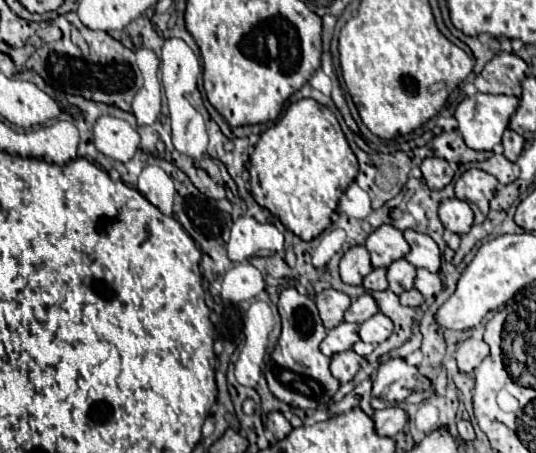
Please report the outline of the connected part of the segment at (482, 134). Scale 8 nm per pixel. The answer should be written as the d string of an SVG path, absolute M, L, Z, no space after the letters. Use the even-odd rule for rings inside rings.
M476 93L460 101L454 117L470 149L492 151L502 141L502 133L516 107L518 97Z

